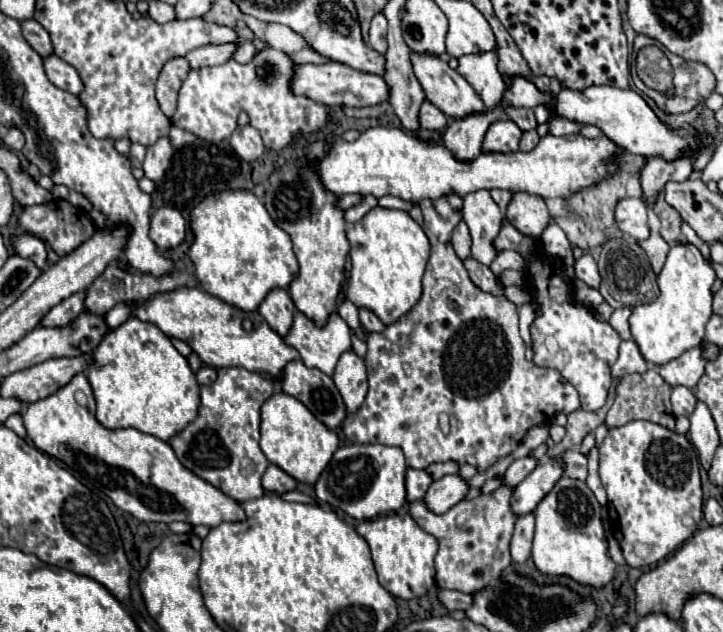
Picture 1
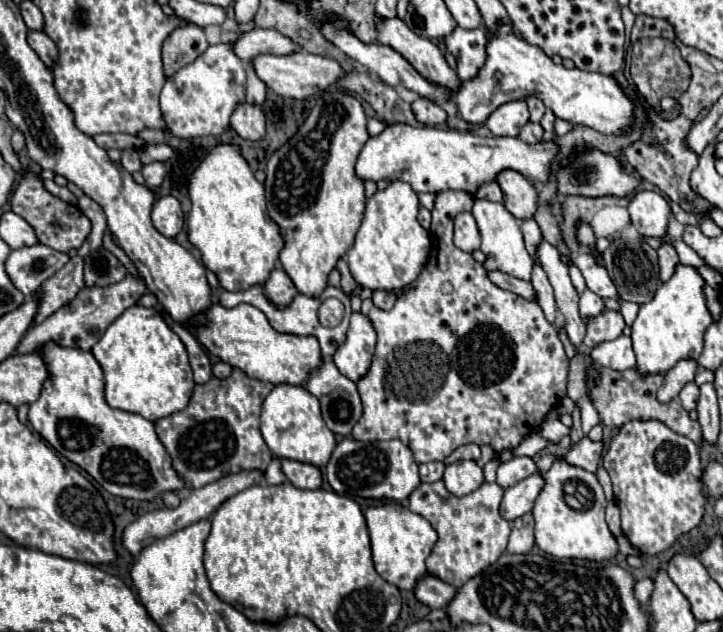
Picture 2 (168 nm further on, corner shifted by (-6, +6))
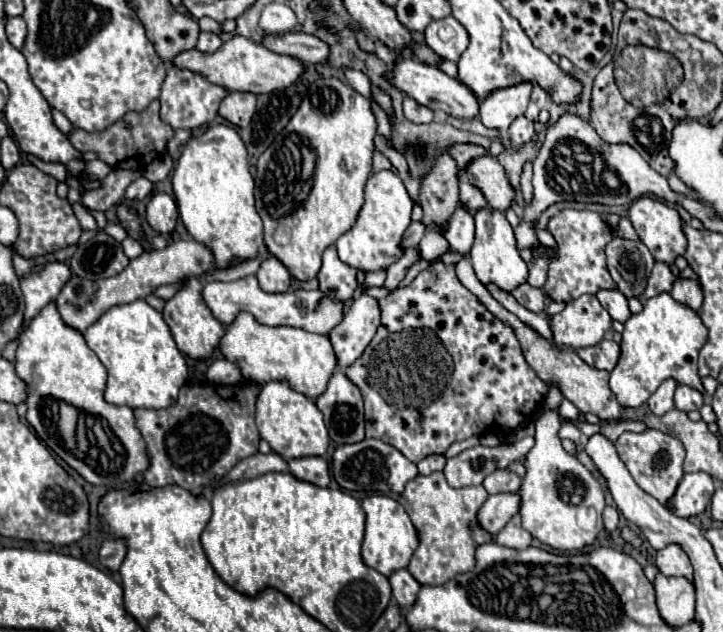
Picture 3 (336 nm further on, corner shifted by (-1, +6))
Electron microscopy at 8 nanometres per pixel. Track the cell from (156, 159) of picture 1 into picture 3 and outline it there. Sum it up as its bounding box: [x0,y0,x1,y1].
[125,178,153,202]

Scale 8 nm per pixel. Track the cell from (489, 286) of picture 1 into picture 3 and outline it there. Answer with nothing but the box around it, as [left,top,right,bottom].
[513,284,545,314]

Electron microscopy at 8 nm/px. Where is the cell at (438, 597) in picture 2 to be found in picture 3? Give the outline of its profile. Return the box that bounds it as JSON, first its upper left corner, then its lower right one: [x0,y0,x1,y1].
[389,570,421,608]

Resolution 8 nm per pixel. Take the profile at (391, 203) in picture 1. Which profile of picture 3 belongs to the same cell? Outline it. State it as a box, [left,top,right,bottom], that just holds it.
[445,206,475,254]

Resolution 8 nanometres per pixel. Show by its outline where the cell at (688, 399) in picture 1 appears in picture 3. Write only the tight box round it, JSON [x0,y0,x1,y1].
[675,386,705,412]

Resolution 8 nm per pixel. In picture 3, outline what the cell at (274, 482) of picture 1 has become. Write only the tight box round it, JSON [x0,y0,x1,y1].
[289,456,329,486]

